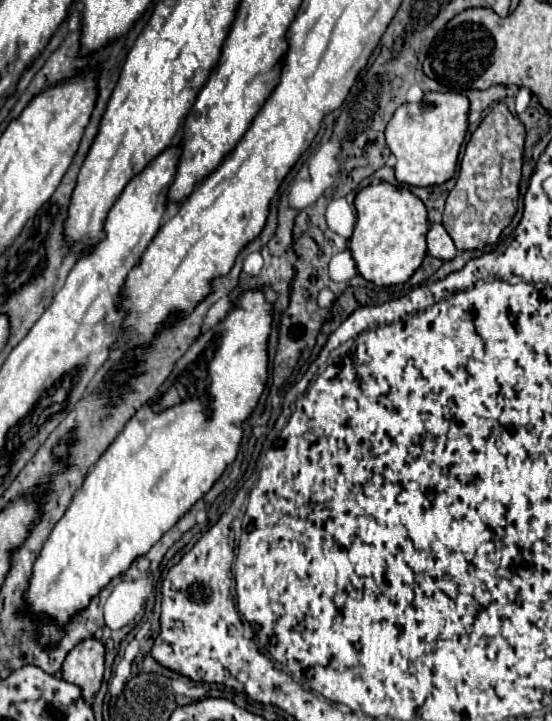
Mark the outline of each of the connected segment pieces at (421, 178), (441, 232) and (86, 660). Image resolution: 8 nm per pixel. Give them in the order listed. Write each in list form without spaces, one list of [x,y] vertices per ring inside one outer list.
[[[427,92],[421,102],[415,104],[403,104],[397,108],[393,118],[389,120],[385,128],[385,142],[391,150],[391,154],[397,158],[395,162],[395,178],[401,184],[409,186],[433,186],[433,184],[443,184],[455,174],[457,166],[457,156],[459,148],[465,140],[467,132],[467,112],[469,112],[469,102],[461,94],[443,94],[443,92]]]
[[[431,224],[427,232],[427,254],[439,260],[451,260],[457,254],[453,240],[441,224]]]
[[[89,638],[77,644],[63,662],[61,678],[79,686],[81,696],[87,704],[93,702],[93,696],[101,688],[103,656],[105,656],[105,646],[99,640]]]

